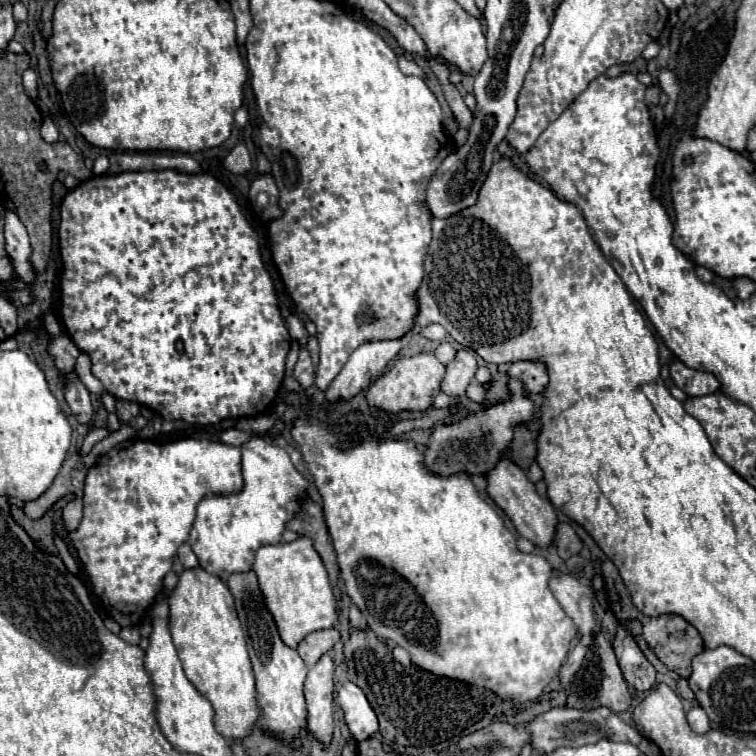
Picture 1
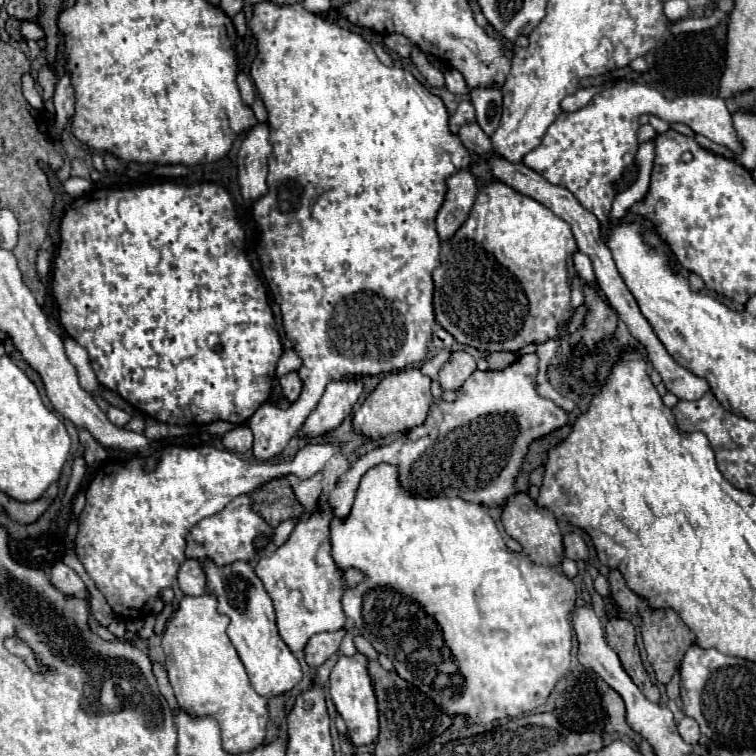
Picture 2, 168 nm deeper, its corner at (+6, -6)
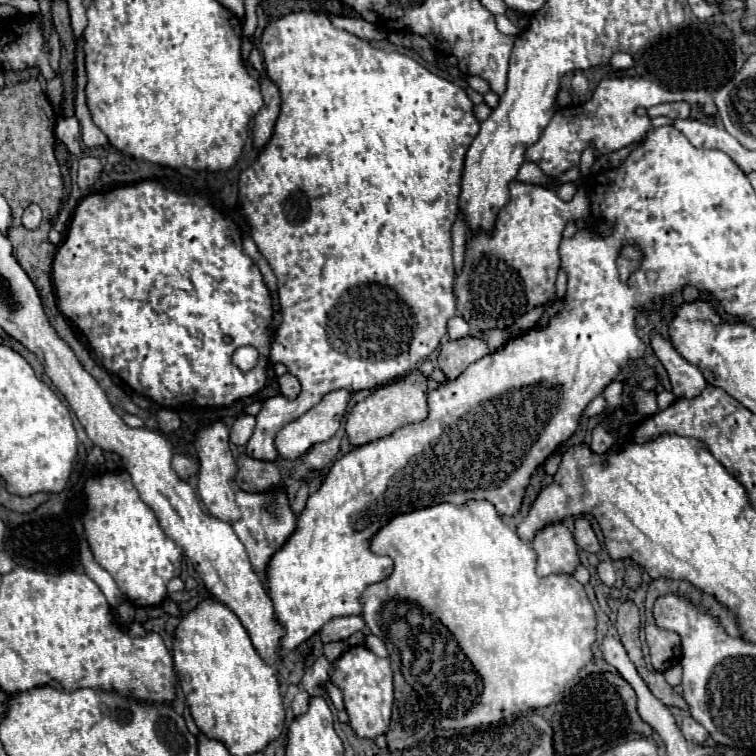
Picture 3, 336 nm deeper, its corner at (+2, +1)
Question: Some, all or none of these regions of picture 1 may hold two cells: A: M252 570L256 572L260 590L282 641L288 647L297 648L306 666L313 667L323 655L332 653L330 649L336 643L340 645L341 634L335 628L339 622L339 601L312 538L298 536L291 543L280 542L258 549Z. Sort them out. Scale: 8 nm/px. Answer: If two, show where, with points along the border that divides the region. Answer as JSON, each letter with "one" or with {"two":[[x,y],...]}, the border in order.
{"A":{"two":[[334,628],[330,627],[310,632],[297,647]]}}

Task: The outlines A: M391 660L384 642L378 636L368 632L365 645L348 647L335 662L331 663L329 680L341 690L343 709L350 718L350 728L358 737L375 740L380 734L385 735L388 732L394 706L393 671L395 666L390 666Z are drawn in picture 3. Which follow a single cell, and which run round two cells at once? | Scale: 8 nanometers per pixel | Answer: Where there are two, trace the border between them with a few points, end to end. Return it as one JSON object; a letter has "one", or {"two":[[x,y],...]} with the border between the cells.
{"A":{"two":[[364,645],[381,657],[389,657]]}}

